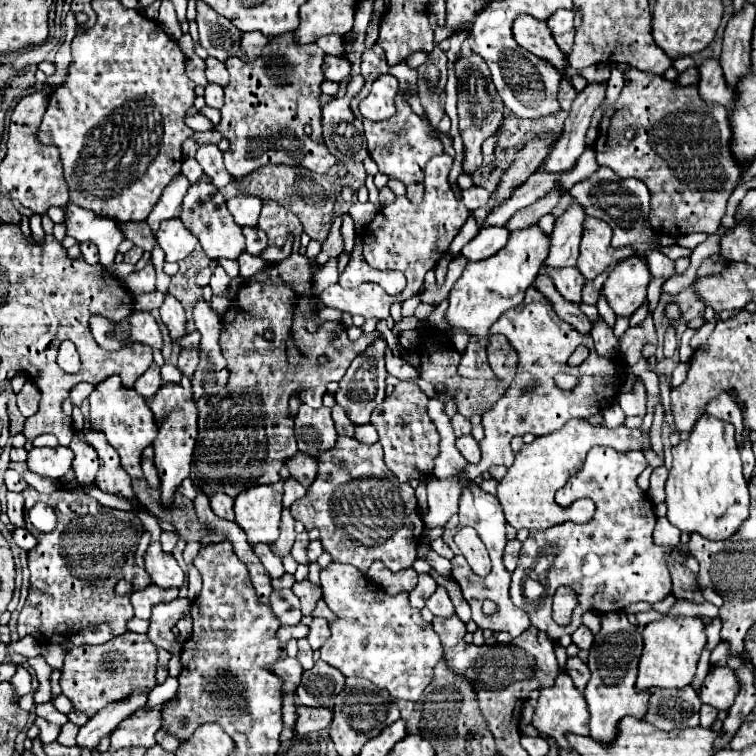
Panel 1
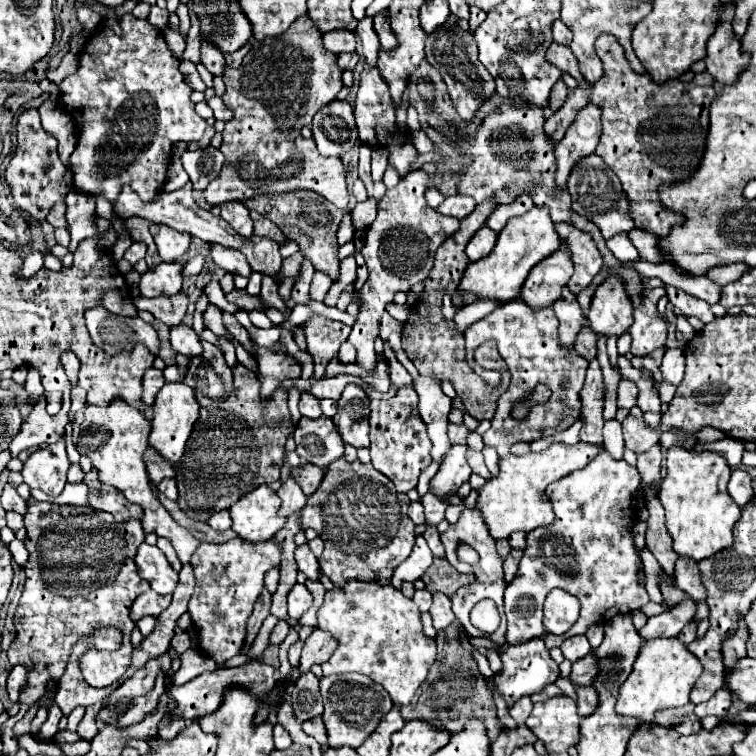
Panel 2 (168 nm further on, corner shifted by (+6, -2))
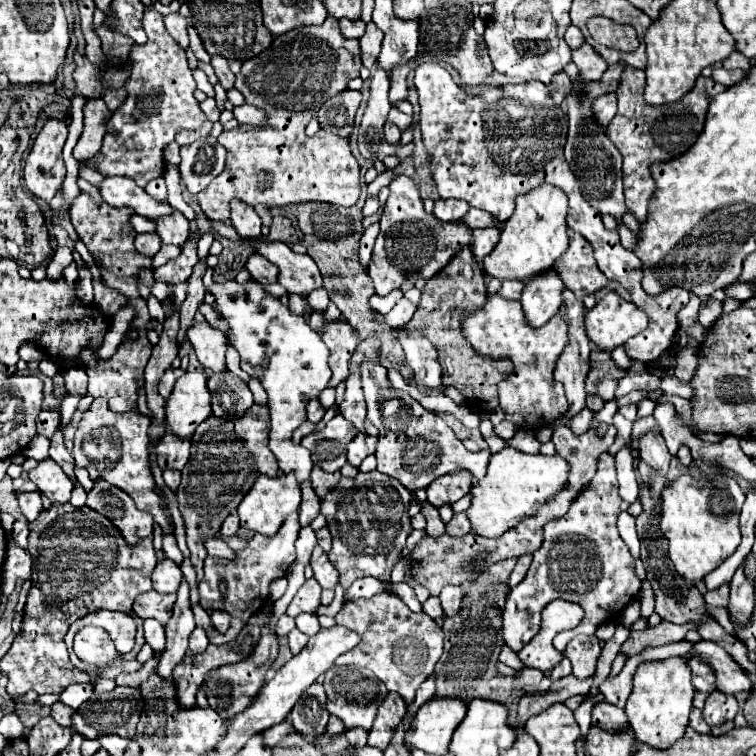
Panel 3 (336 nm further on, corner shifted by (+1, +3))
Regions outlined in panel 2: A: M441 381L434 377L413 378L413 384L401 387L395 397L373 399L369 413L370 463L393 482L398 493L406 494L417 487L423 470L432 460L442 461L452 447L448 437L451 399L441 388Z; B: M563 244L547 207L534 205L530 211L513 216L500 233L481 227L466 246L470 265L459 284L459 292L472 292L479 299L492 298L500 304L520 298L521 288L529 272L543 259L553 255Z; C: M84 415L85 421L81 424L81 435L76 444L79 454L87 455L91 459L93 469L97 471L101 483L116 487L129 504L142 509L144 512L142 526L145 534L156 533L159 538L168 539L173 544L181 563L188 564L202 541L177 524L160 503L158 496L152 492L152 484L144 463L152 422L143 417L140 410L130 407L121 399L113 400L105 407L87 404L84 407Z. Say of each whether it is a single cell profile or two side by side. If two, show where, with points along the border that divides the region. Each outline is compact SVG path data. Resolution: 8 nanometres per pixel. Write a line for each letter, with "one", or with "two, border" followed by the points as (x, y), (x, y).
A: two, border (412, 385), (417, 395), (417, 410), (431, 442), (430, 455), (432, 459)
B: two, border (498, 233), (490, 251), (480, 259), (470, 262)
C: one

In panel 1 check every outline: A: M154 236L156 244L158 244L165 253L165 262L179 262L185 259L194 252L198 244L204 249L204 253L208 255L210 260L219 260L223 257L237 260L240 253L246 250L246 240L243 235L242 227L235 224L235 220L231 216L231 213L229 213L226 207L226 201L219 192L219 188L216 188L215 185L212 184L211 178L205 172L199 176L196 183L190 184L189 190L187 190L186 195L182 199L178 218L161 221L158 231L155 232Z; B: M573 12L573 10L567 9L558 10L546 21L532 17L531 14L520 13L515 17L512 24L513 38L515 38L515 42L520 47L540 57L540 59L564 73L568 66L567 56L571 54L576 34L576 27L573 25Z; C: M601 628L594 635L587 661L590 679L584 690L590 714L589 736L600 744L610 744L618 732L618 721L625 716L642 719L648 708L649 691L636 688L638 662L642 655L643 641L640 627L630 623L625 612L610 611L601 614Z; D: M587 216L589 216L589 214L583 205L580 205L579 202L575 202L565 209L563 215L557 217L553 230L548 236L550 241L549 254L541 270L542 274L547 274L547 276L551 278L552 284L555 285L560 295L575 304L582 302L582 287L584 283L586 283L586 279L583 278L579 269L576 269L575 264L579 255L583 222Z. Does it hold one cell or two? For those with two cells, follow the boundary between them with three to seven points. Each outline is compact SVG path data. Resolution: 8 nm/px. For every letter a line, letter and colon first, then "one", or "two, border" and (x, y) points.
A: two, border (178, 217), (189, 230), (198, 243)
B: two, border (546, 21), (554, 42), (566, 56)
C: one
D: two, border (544, 265), (547, 264), (550, 267), (574, 266)

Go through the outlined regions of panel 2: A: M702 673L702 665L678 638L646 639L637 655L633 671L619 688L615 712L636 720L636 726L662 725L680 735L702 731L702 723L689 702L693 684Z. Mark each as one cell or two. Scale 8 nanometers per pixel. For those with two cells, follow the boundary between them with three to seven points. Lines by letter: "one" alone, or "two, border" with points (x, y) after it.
A: two, border (690, 702), (686, 702), (682, 706), (660, 710), (654, 717), (655, 723)

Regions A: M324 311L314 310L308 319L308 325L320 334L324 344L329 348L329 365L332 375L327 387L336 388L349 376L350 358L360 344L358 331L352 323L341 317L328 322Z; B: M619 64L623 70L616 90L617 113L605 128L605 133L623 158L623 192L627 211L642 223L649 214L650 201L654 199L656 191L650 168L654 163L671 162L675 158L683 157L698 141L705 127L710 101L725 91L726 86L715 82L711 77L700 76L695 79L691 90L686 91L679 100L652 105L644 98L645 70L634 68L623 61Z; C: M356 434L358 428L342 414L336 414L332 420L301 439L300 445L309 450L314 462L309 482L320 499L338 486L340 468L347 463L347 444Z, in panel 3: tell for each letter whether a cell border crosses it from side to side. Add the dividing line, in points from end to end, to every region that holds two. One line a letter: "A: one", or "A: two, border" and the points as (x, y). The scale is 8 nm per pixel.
A: one
B: one
C: two, border (314, 465), (319, 465), (329, 472), (339, 471)

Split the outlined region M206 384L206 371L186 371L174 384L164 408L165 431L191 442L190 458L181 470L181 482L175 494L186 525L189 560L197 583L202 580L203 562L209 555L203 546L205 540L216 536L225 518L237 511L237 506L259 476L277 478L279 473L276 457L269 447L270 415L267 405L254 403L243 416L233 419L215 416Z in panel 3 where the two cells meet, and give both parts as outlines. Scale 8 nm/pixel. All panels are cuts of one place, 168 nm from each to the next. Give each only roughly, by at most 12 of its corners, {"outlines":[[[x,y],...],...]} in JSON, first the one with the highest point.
{"outlines":[[[185,372],[166,399],[165,431],[191,439],[211,416],[207,372]],[[269,408],[211,414],[175,494],[197,583],[205,540],[278,476]]]}

